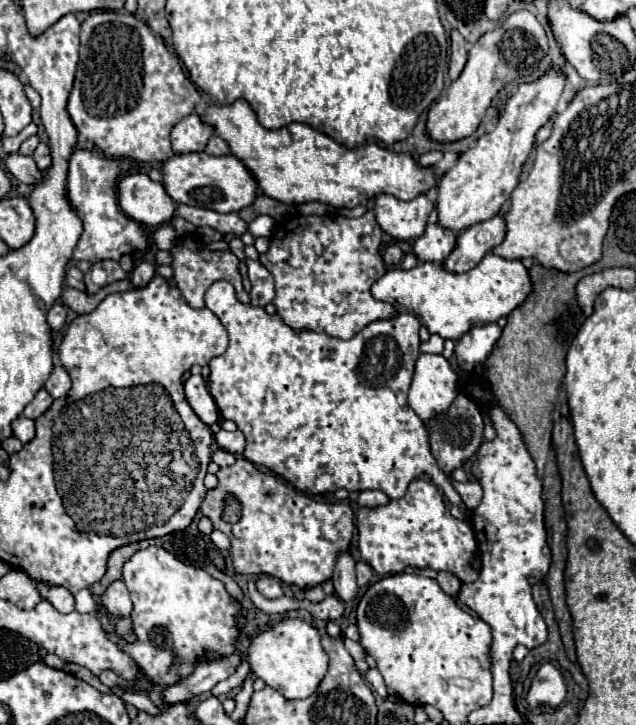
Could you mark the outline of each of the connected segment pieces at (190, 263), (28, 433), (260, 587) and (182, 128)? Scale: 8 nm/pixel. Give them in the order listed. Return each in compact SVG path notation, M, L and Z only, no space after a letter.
M185 235L187 239L179 239L177 245L169 251L173 261L171 261L171 269L173 269L173 279L177 281L177 287L181 291L181 295L185 297L185 301L193 307L193 309L201 309L203 307L203 295L205 291L219 279L229 281L231 285L235 285L237 291L237 299L241 303L249 303L249 295L243 289L241 283L241 273L239 273L239 259L231 253L231 251L209 251L209 249L201 249L205 247L205 243L201 241L201 237L197 235Z
M19 415L13 421L13 435L21 441L21 443L29 443L35 437L35 421Z
M261 575L257 581L257 591L261 595L265 595L267 599L277 599L277 597L283 597L283 589L281 589L281 583L275 579L275 577L269 577L269 575Z
M191 113L183 117L171 131L173 153L183 155L183 153L193 153L193 151L203 151L213 133L215 133L213 125L203 123L201 115Z

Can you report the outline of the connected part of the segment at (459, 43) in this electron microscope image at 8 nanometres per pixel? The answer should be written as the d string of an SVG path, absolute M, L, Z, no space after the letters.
M453 29L451 31L451 61L449 61L449 77L453 81L459 77L465 63L467 63L467 41L457 29Z

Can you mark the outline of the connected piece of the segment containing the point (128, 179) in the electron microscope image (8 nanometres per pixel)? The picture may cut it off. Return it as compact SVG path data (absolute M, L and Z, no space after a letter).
M125 173L119 181L117 181L117 199L121 209L135 221L149 225L149 227L159 227L163 223L169 223L175 215L175 203L173 199L165 193L163 183L159 181L151 181L149 175L145 173Z

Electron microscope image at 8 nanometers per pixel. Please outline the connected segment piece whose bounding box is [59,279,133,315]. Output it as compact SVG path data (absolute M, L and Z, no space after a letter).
M125 279L125 281L115 281L115 283L109 283L109 285L105 285L105 287L101 287L97 293L93 293L93 295L89 295L89 293L85 293L85 291L77 291L77 289L65 289L63 291L63 297L59 299L63 305L67 305L67 307L71 307L75 313L91 313L109 293L115 293L115 291L131 291L133 289L133 285L131 285L131 281L129 279Z

